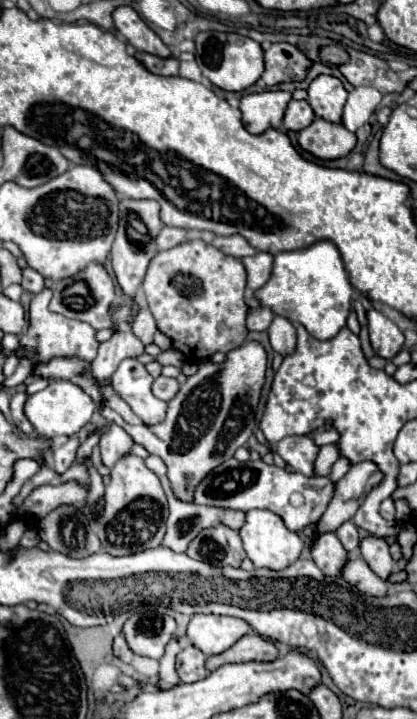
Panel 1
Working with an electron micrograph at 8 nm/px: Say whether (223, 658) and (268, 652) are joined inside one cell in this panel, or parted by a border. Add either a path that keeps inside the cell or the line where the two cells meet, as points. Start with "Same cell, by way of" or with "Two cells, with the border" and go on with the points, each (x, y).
Same cell, by way of (246, 653)

